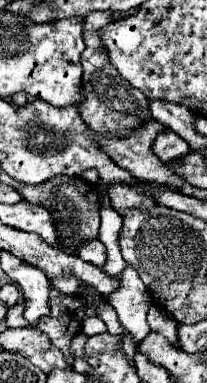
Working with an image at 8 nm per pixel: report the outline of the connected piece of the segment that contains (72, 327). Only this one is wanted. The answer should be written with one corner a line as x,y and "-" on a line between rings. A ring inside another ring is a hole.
51,287
49,295
49,315
39,319
37,329
43,331
55,347
59,347
71,367
71,339
83,329
83,319
97,315
95,299
89,301
85,295
65,295

